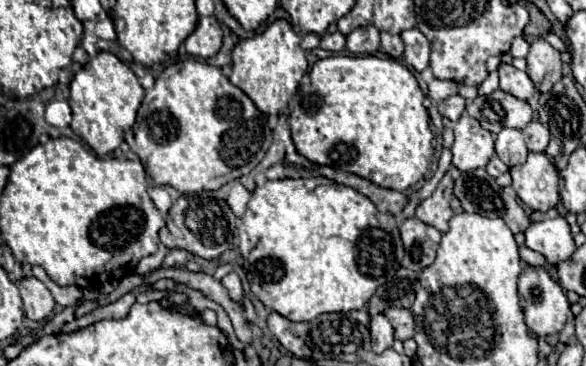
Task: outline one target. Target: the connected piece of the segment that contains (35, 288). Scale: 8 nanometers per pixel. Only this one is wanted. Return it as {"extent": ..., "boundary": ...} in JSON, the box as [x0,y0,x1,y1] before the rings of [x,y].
{"extent":[16,277,54,321],"boundary":[[[24,277],[16,285],[20,285],[24,313],[30,321],[46,321],[48,317],[52,317],[54,297],[36,277],[30,277],[30,279]]]}

